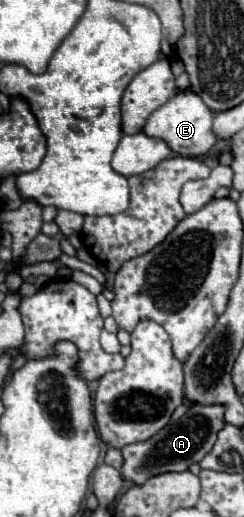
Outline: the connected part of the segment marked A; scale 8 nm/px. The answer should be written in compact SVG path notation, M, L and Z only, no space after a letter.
M193 405L179 421L171 423L169 427L155 433L149 441L125 445L123 453L123 467L121 477L135 485L143 485L147 479L161 475L161 473L181 473L187 471L193 463L199 463L215 445L217 433L225 427L225 405Z

